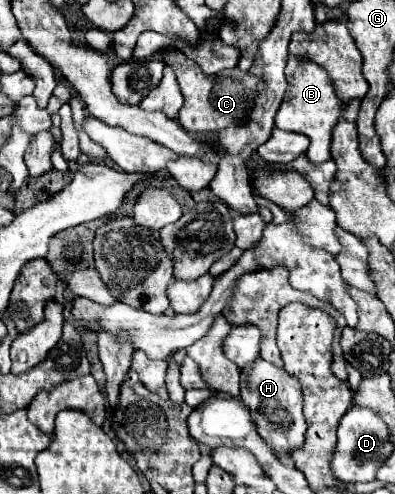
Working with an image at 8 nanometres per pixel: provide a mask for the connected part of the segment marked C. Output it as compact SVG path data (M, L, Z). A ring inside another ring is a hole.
M169 51L165 55L165 63L173 67L177 75L177 83L183 93L183 107L177 115L179 125L189 133L219 133L227 127L239 127L247 123L251 115L253 101L257 97L257 77L249 72L243 72L238 67L225 69L221 75L205 75L195 61L185 57L181 51Z

